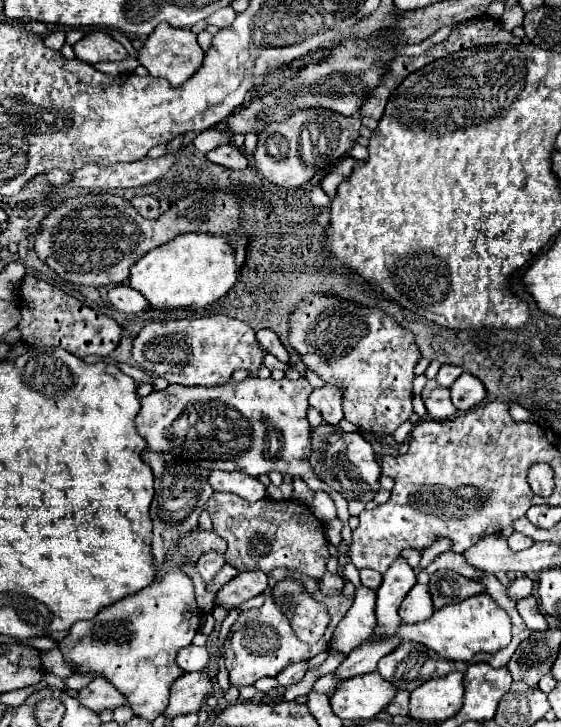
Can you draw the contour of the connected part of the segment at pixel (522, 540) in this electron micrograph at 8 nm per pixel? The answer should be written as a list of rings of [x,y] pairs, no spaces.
[[[513,532],[513,534],[507,538],[507,542],[509,542],[509,548],[511,548],[513,552],[531,548],[531,546],[535,544],[531,538],[527,538],[527,536],[523,536],[523,534],[517,534],[517,532]]]

